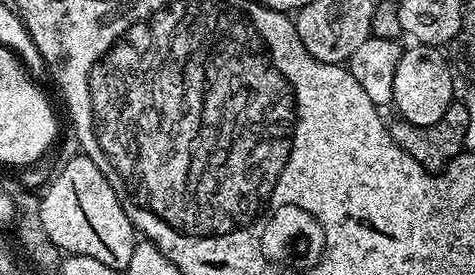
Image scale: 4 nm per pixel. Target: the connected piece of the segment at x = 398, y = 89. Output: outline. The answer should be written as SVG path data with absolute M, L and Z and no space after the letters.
M412 43L403 48L397 62L397 74L393 74L393 98L391 104L399 111L398 115L413 126L433 126L441 122L445 110L456 99L455 76L451 64L442 47L433 44Z

